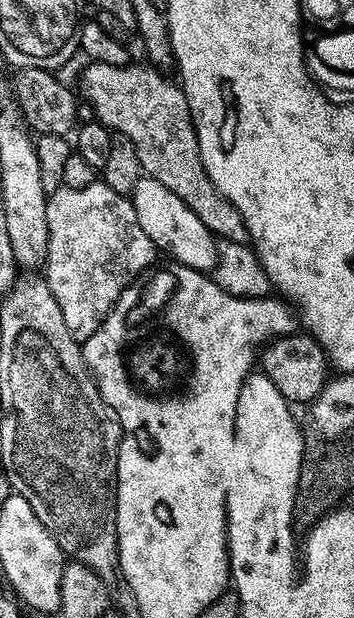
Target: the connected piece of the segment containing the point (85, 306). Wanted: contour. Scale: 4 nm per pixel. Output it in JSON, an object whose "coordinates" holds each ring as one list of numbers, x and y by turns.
{"coordinates":[[94,181,84,188,57,188,47,201,47,221,49,237,45,278,53,297,57,297,57,305,61,305,65,329,69,329,74,339,86,341,105,321,124,289,132,286,141,273,152,266,151,258,157,255,157,248,145,229,141,229,141,221,137,221,135,206,130,198,113,193,113,189,109,189,109,185,102,181]]}

